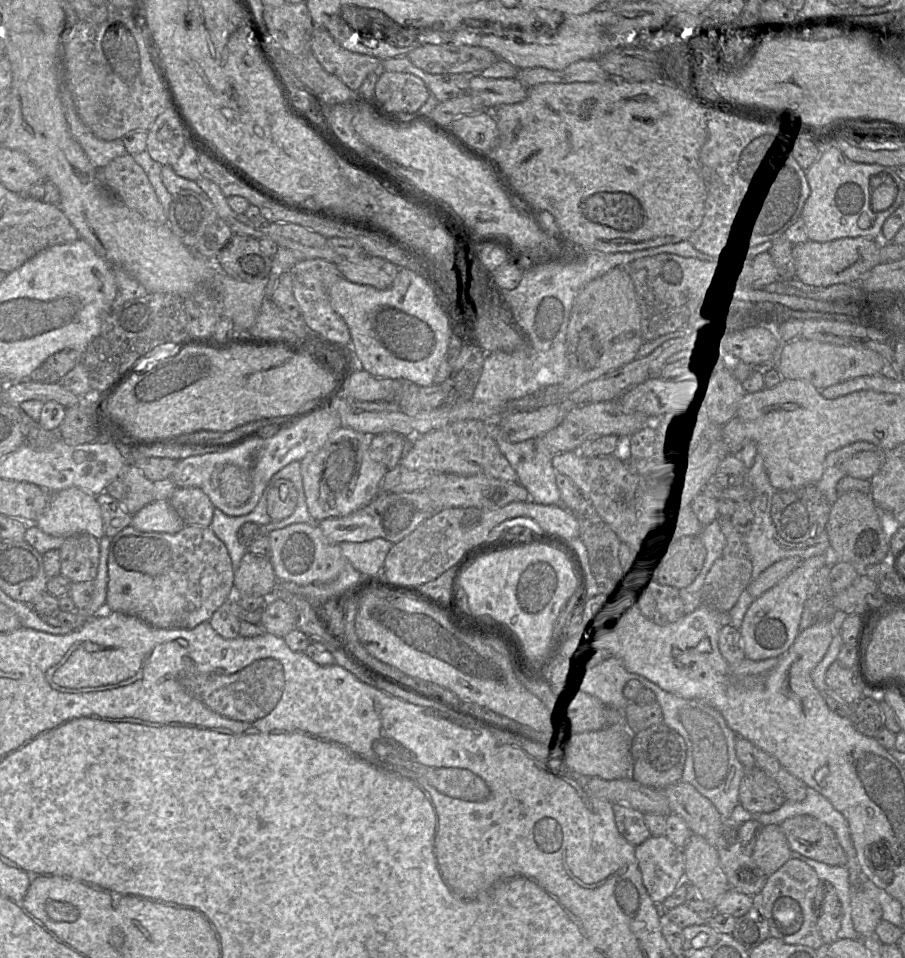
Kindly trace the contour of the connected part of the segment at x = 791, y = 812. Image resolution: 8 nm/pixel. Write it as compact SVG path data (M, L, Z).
M807 787L807 794L803 801L785 801L777 810L770 813L752 813L749 820L756 820L763 826L769 824L780 825L784 820L798 816L810 815L828 825L835 833L843 848L847 860L856 857L849 825L846 818L836 810L831 802L811 787Z

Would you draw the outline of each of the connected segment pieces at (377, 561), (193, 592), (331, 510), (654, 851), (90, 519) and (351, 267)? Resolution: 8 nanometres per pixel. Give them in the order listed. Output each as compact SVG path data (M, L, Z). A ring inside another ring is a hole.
M375 538L361 543L343 542L339 545L347 562L364 576L382 575L385 557L394 544L382 538Z
M185 525L175 534L141 532L125 527L111 539L105 610L137 617L154 628L192 629L209 621L216 610L234 595L234 571L224 543L210 527Z
M341 426L328 436L319 450L300 461L307 509L313 522L349 515L378 496L380 484L389 470L371 458L371 437Z
M665 835L650 836L635 846L643 885L654 903L662 903L684 877L684 853Z
M77 487L66 488L57 492L51 492L51 500L36 520L35 525L48 535L68 537L80 533L88 533L98 540L104 536L101 512L95 497Z
M366 257L359 261L341 259L336 265L346 280L372 286L378 290L388 289L399 272L395 264L380 257Z

